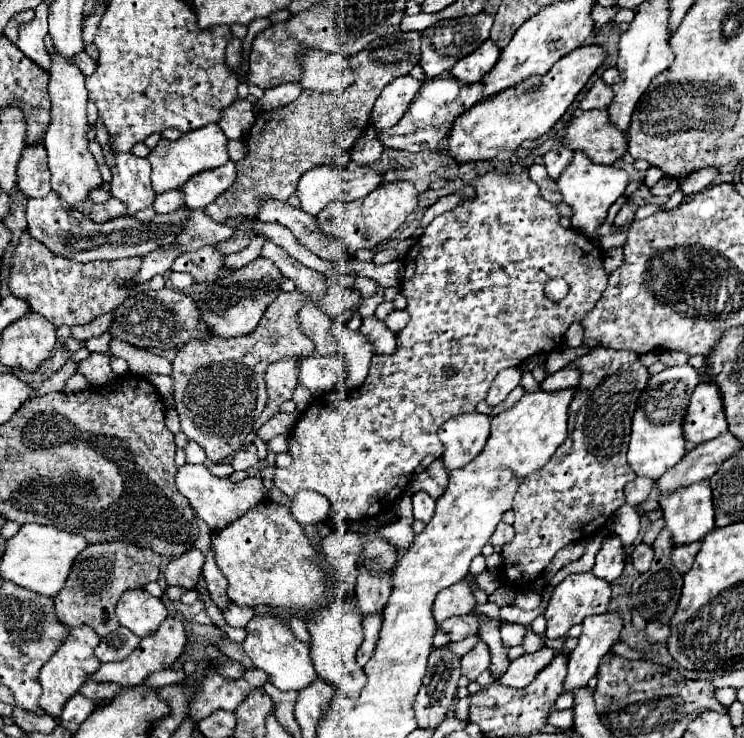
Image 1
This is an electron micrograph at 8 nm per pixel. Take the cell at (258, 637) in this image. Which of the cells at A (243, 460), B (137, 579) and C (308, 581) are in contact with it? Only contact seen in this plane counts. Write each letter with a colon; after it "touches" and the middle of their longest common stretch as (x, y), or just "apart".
A: apart
B: apart
C: touches (278, 613)

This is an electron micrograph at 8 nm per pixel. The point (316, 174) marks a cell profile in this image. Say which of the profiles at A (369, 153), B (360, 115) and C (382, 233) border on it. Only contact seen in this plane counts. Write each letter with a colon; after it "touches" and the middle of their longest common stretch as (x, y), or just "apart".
A: touches (362, 165)
B: touches (316, 167)
C: touches (350, 201)

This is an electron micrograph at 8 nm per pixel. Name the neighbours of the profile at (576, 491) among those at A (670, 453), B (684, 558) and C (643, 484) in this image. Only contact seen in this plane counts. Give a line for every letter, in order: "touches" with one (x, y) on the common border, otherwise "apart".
A: touches (630, 429)
B: apart
C: touches (625, 486)

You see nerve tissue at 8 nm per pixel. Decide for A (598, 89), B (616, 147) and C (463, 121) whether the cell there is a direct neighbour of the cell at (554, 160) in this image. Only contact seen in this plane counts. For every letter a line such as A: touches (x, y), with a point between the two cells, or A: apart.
A: apart
B: touches (557, 146)
C: apart

